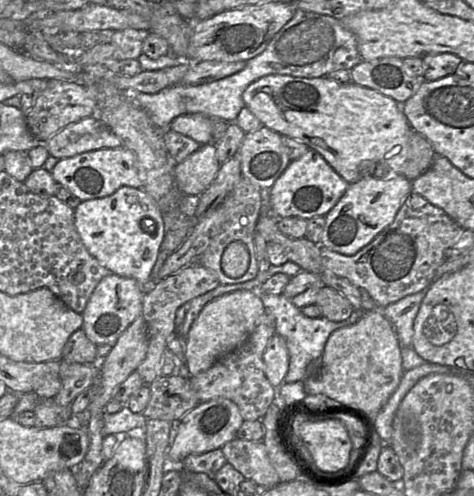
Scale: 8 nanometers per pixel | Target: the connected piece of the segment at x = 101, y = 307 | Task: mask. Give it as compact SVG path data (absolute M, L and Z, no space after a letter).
M109 273L101 279L87 305L83 315L82 329L87 337L96 345L116 343L125 329L138 317L143 310L144 289L135 279Z

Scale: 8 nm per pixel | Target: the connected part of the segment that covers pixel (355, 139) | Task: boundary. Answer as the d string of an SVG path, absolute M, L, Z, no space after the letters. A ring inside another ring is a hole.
M272 74L263 76L247 86L242 94L245 107L261 122L282 136L288 136L305 143L314 149L329 165L348 183L356 182L363 177L363 170L370 166L384 166L373 173L382 175L382 169L392 174L401 174L401 167L407 159L408 143L411 128L402 106L392 98L352 81L341 83L327 76L317 78L294 77Z

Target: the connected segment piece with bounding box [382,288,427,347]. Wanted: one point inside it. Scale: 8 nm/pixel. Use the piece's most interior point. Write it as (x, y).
(401, 314)

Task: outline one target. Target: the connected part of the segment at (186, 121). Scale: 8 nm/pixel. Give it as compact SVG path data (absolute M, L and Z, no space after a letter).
M190 113L176 117L171 122L170 129L204 145L213 142L216 124L217 121L207 115Z

